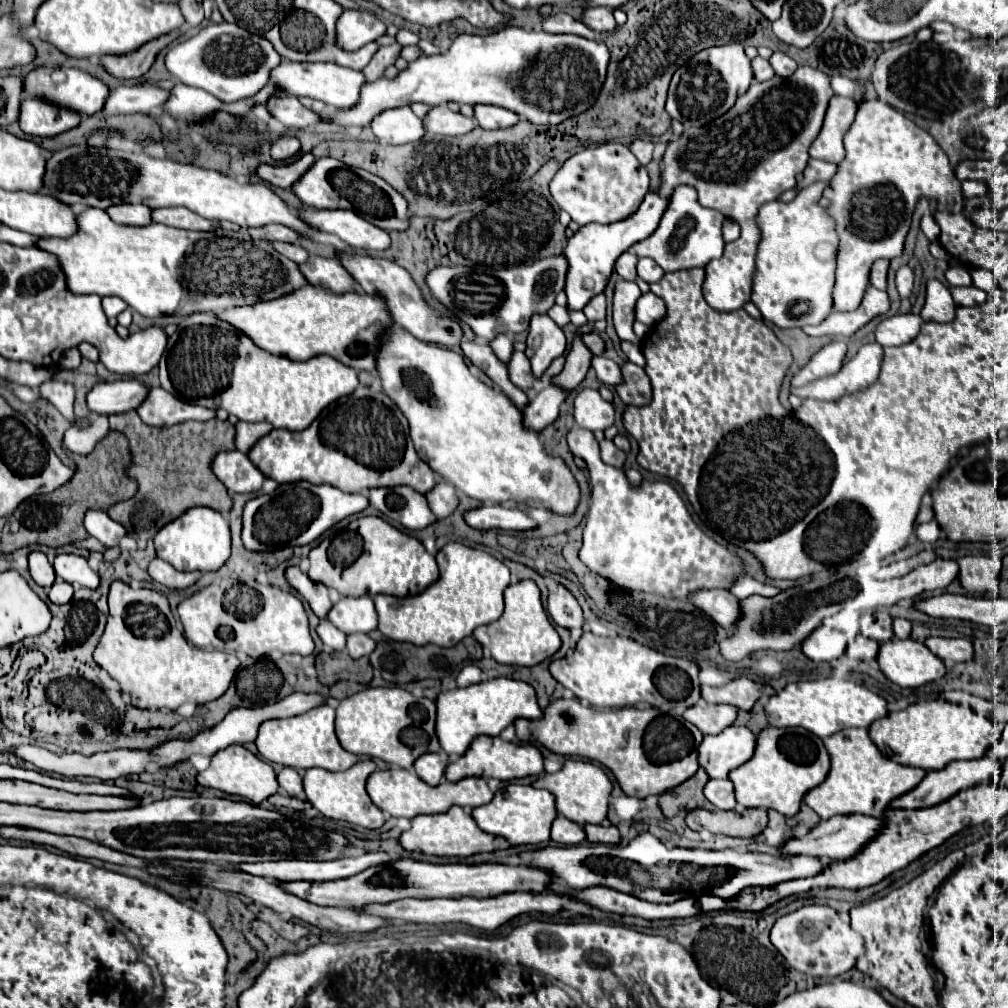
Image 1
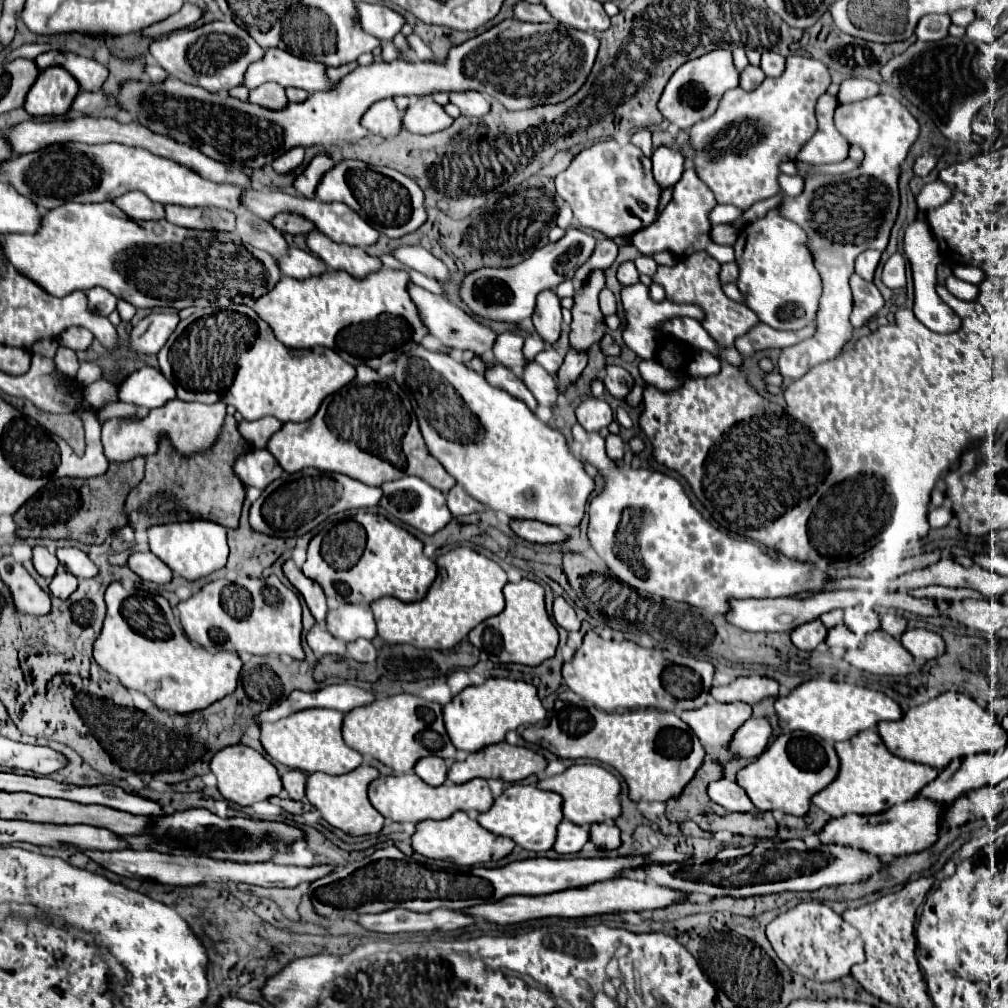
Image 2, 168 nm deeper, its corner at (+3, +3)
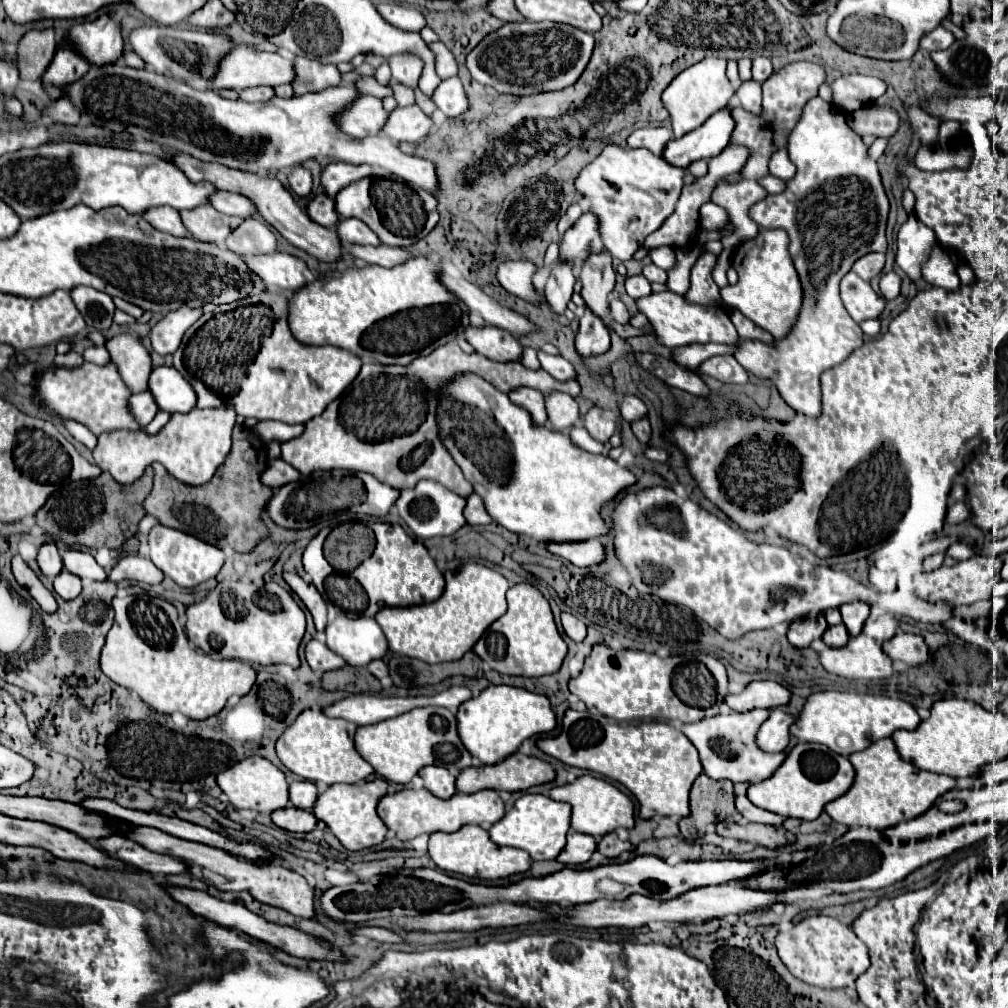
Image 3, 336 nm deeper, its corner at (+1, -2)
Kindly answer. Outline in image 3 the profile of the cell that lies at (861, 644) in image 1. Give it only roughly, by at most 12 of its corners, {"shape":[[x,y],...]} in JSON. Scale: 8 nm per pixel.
{"shape":[[843,624],[829,626],[823,642],[831,648],[841,648],[849,640]]}

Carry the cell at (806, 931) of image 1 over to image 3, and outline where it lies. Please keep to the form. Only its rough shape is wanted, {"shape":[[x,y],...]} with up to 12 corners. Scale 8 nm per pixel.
{"shape":[[823,914],[779,932],[787,970],[817,988],[853,986],[867,946]]}

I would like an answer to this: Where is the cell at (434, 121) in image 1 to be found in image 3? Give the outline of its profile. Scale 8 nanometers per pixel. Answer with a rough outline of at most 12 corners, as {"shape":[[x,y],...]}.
{"shape":[[417,104],[387,114],[381,134],[393,142],[417,142],[433,120]]}

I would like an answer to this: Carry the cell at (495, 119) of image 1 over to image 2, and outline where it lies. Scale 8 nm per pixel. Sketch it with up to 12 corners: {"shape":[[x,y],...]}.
{"shape":[[477,91],[451,93],[461,115],[481,117],[491,101]]}

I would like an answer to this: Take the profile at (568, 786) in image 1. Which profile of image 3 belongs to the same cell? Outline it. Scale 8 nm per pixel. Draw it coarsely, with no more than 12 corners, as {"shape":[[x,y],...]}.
{"shape":[[603,778],[551,790],[571,828],[601,840],[633,828],[633,802]]}

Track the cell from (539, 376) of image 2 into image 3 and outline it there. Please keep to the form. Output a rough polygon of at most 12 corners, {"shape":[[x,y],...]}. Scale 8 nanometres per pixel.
{"shape":[[569,394],[545,398],[553,430],[563,432],[579,420],[579,406]]}

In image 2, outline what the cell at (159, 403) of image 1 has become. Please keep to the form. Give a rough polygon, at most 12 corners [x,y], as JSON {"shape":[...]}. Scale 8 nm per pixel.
{"shape":[[179,399],[122,426],[107,421],[101,443],[109,461],[157,451],[165,433],[183,455],[209,447],[225,403]]}

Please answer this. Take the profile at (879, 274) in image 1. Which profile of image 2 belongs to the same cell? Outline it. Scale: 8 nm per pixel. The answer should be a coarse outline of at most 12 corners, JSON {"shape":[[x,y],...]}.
{"shape":[[865,251],[855,261],[855,273],[873,281],[879,251]]}

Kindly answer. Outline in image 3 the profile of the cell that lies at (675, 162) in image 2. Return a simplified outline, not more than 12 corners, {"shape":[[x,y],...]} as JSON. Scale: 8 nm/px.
{"shape":[[731,108],[703,126],[669,140],[663,158],[687,168],[717,156],[729,144]]}

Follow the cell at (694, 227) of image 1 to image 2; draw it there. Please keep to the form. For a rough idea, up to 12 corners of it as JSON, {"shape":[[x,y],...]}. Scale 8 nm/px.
{"shape":[[687,167],[659,219],[631,243],[677,259],[705,251],[719,263],[733,247],[711,239],[713,193]]}

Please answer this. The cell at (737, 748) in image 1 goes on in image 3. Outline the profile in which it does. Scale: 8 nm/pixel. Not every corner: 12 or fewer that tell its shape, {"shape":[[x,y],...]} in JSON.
{"shape":[[783,710],[771,716],[757,732],[759,748],[783,752],[789,728],[797,716]]}

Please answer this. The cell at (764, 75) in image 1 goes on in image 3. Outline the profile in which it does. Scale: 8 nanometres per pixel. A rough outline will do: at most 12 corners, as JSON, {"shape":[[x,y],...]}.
{"shape":[[743,82],[737,98],[747,112],[761,112],[761,84]]}

